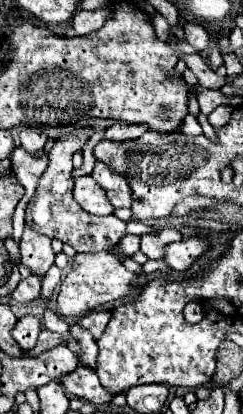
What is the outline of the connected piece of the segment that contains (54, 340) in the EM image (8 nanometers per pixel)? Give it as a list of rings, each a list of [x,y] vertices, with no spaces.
[[[43,329],[38,337],[36,349],[32,349],[32,351],[25,351],[23,357],[36,356],[38,353],[42,353],[42,351],[48,351],[48,349],[52,349],[52,347],[56,347],[60,344],[65,344],[62,336],[47,329]]]

